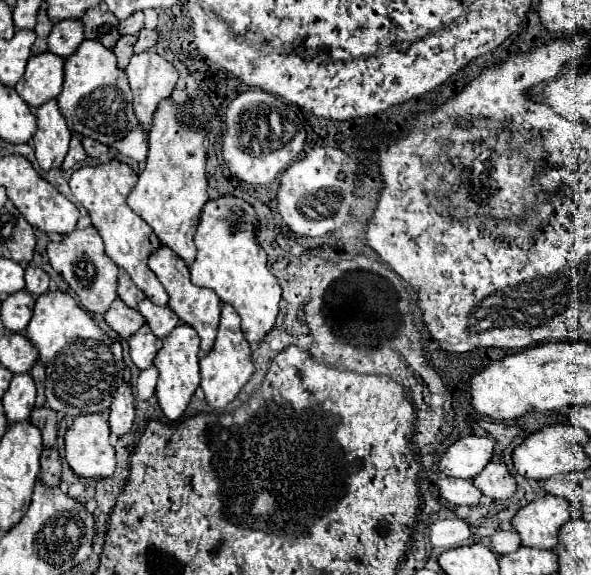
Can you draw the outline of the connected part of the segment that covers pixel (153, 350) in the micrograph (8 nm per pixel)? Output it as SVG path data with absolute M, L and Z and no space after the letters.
M147 323L129 337L129 349L131 359L139 369L147 369L153 365L153 359L157 355L157 337L153 337L153 331L147 327Z

